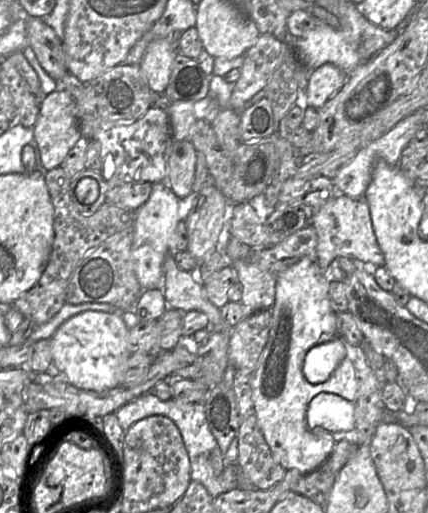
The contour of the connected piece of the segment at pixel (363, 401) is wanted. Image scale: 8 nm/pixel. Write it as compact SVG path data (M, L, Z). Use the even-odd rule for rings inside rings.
M343 341L346 354L355 368L358 384L355 402L355 426L349 431L333 432L336 442L347 440L357 445L370 444L377 426L385 419L386 408L382 398L382 389L374 372L369 366L361 346Z

